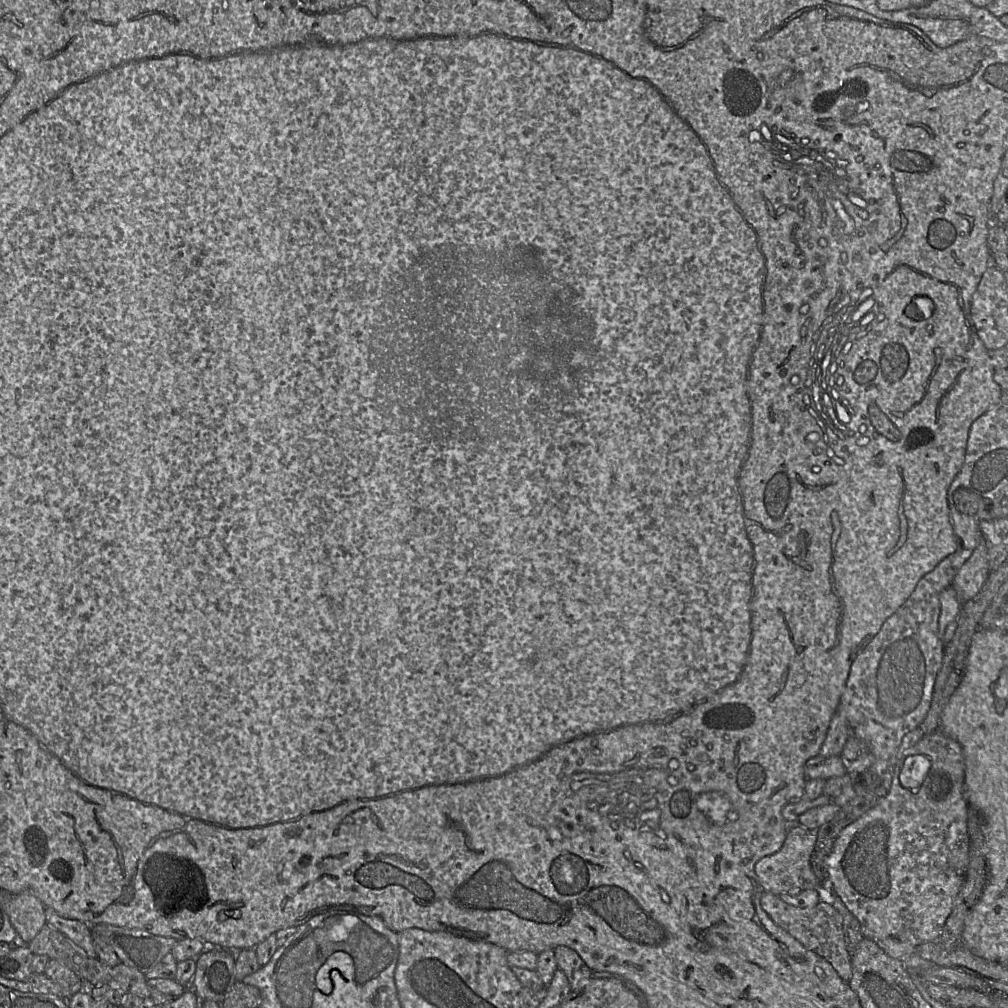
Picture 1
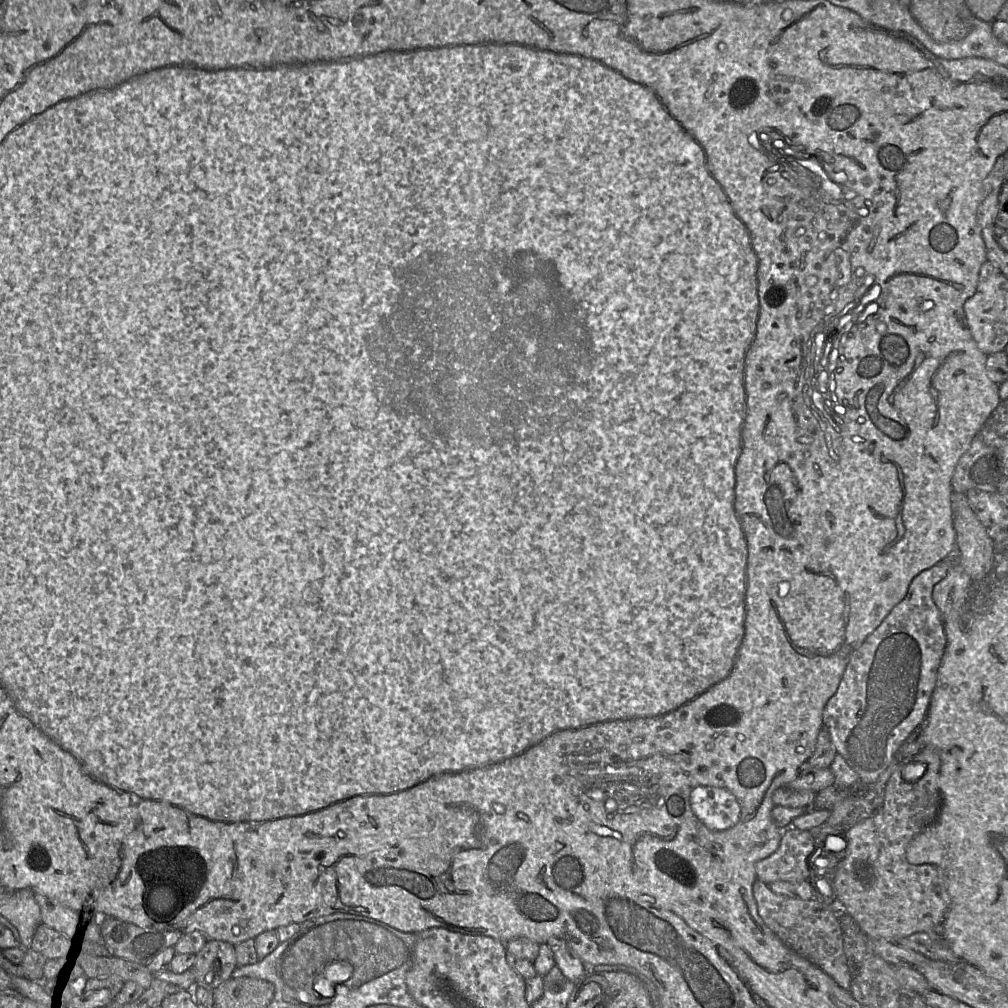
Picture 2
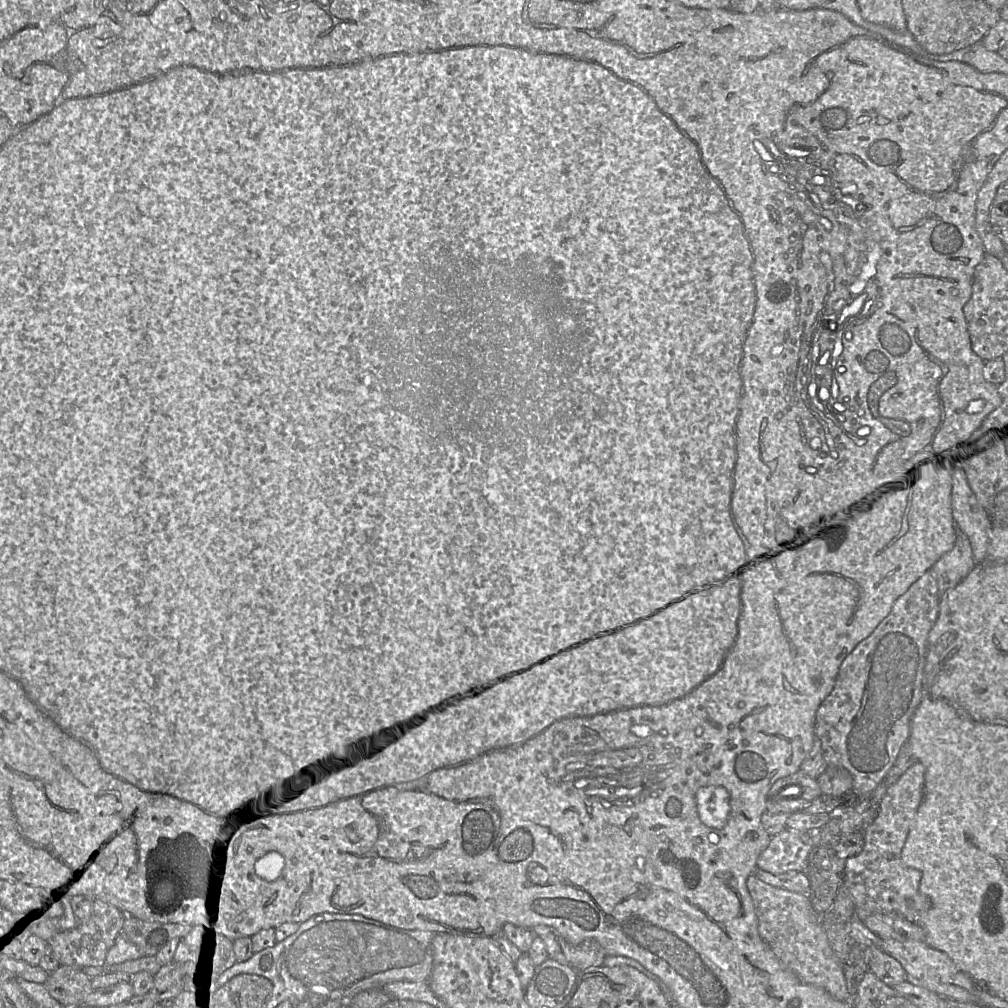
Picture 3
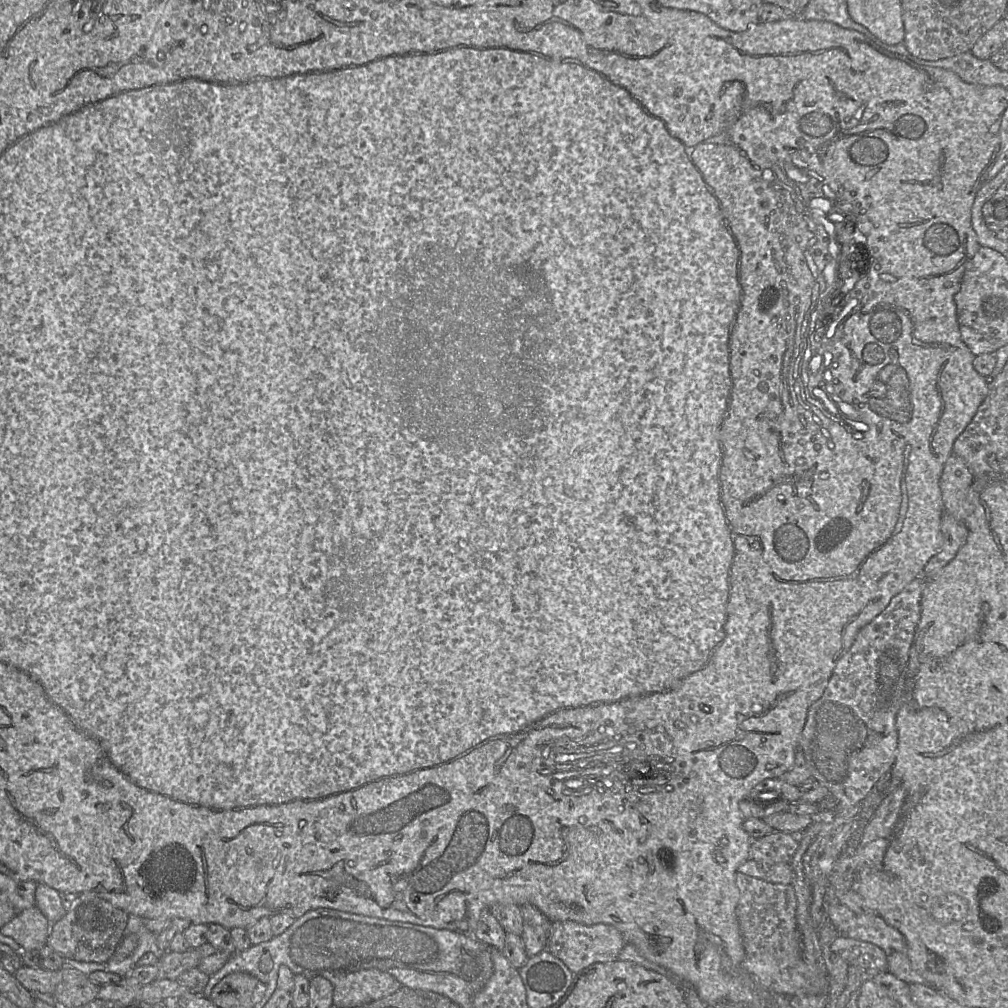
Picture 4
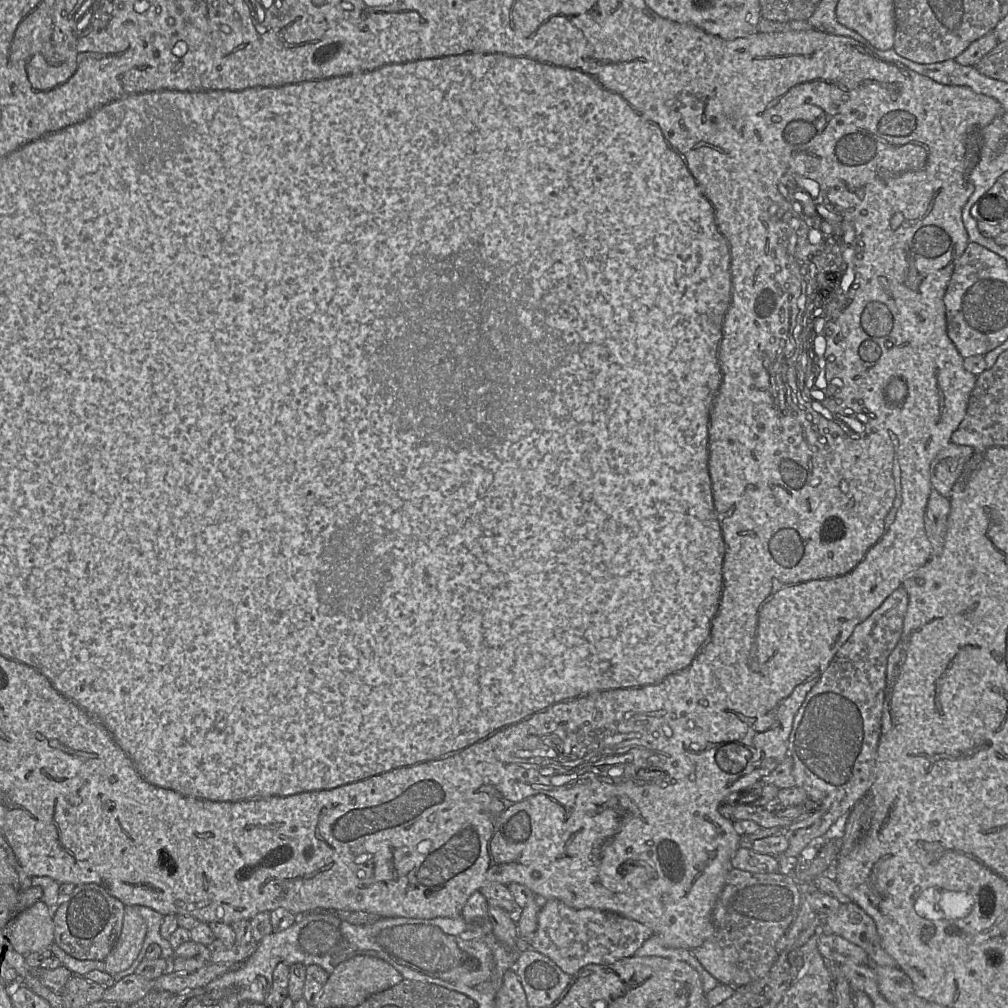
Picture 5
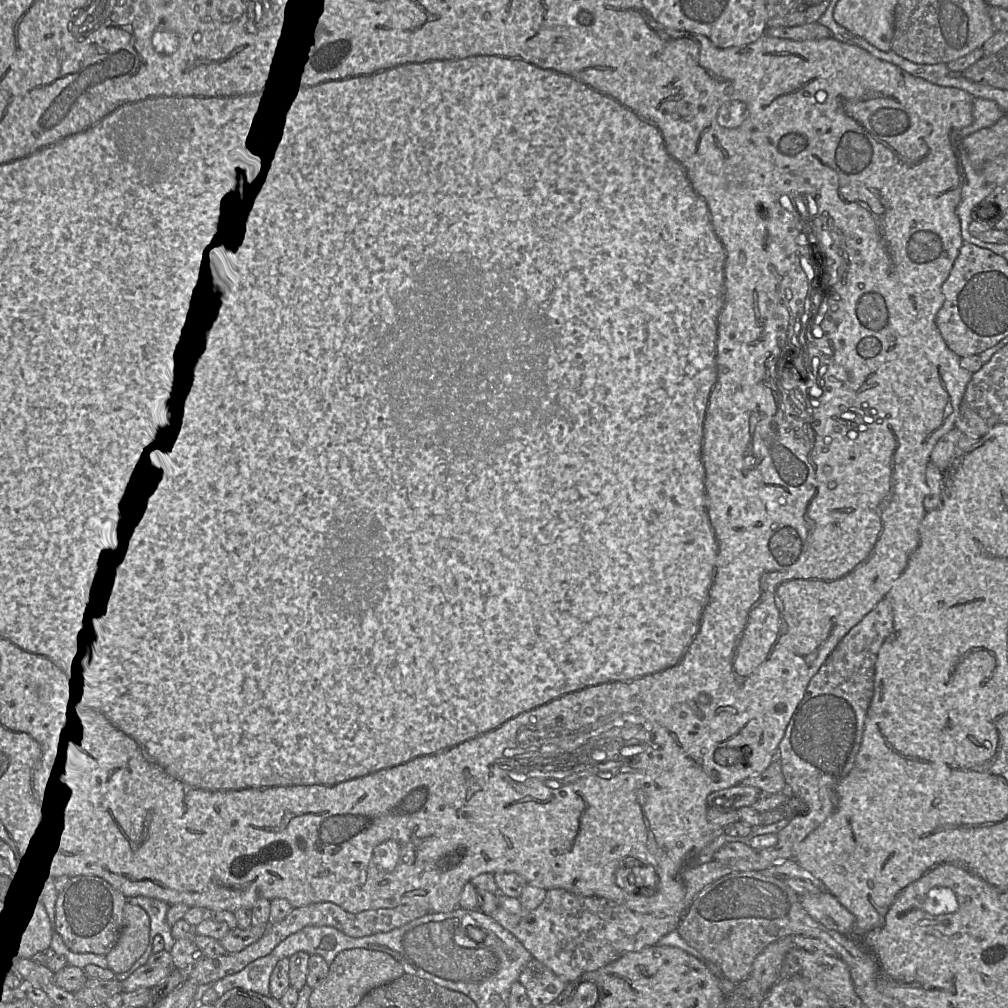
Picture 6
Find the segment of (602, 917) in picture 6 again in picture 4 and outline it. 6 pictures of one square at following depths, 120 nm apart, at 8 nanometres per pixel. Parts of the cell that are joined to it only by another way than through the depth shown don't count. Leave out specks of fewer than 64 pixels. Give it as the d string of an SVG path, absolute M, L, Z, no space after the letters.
M558 921L552 922L546 949L560 959L573 974L577 974L595 963L616 960L625 944L622 934L611 925L584 925L574 921Z

